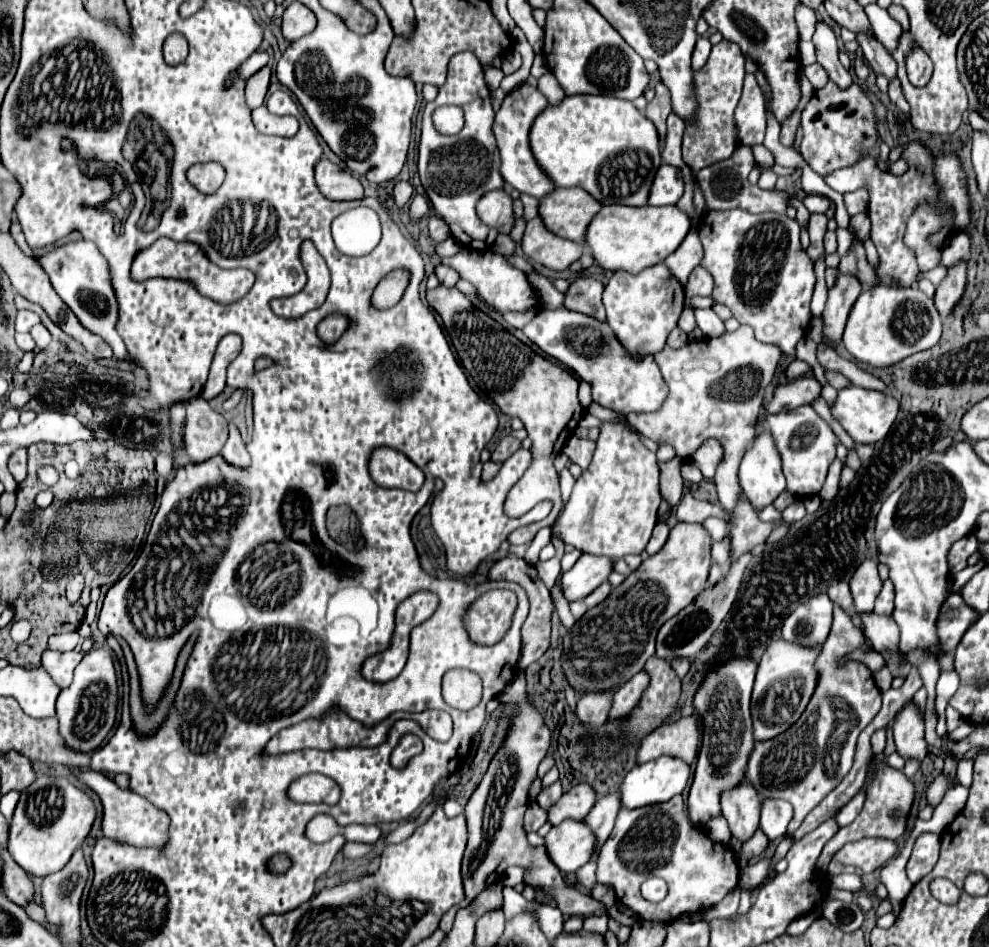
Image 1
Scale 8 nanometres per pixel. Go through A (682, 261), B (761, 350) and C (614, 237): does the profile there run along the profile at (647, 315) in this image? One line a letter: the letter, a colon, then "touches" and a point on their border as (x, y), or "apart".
A: touches (673, 274)
B: touches (661, 350)
C: touches (638, 272)

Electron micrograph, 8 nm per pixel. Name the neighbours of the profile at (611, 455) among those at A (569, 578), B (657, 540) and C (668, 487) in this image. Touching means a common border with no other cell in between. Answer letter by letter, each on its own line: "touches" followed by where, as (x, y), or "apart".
A: touches (598, 555)
B: touches (649, 537)
C: touches (659, 479)

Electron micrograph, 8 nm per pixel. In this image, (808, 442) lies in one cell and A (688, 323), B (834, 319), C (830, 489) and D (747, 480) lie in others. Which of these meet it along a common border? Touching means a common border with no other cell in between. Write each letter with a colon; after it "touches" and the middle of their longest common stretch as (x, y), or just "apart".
A: apart
B: apart
C: touches (827, 475)
D: touches (779, 456)

